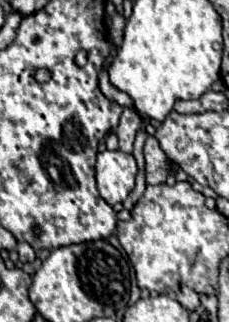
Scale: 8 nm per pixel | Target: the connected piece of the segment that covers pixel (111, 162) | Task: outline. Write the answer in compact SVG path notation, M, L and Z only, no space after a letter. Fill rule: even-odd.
M121 150L99 152L95 170L97 170L99 194L107 204L115 206L117 202L123 202L131 194L137 174L133 154Z

